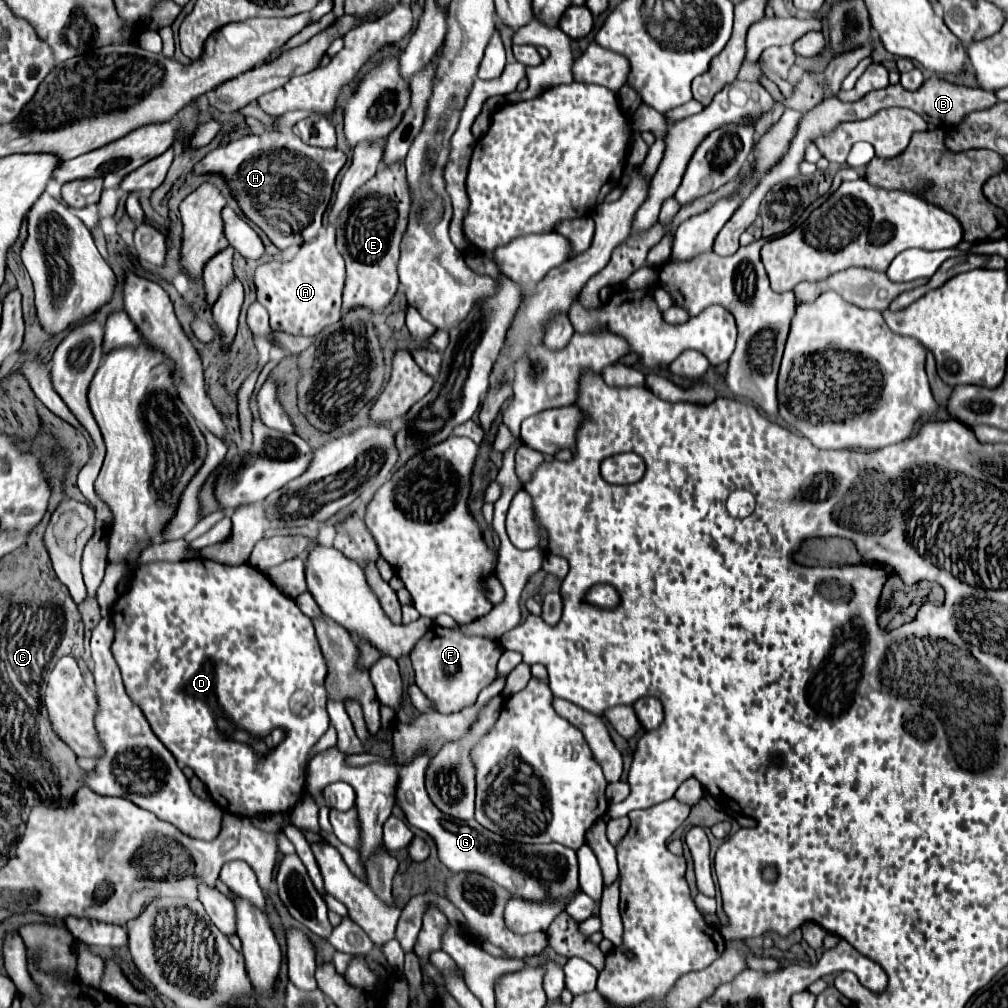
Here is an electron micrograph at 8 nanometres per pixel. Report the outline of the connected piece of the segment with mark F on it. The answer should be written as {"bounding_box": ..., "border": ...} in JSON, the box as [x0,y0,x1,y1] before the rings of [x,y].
{"bounding_box":[411,626,503,712],"border":[[[431,626],[421,642],[417,642],[417,648],[411,656],[415,682],[423,694],[435,702],[437,712],[459,712],[465,706],[473,706],[479,692],[495,680],[495,668],[501,654],[503,646],[493,638],[467,636],[455,628]]]}

